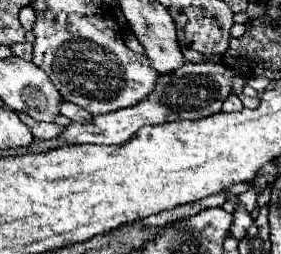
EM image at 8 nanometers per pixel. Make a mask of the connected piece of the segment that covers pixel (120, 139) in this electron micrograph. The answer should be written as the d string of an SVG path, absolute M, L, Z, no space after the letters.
M185 62L181 68L177 68L171 74L161 74L157 78L155 90L139 104L121 108L109 114L99 114L91 116L89 122L71 122L65 126L63 134L59 136L61 142L67 144L123 144L127 142L141 126L145 124L165 124L175 118L175 114L181 114L185 118L197 120L203 116L217 114L221 110L223 100L231 94L231 80L233 80L233 70L227 68L225 64L215 64L215 62L201 62L201 64L191 64Z

